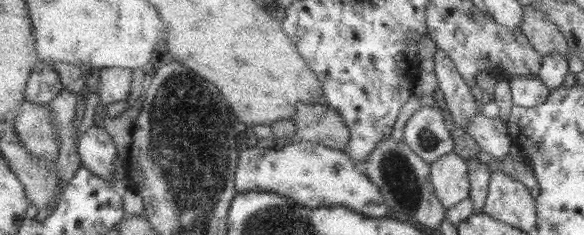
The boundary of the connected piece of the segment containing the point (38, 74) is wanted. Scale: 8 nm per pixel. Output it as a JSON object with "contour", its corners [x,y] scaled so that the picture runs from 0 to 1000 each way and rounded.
{"contour":[[[72,260],[63,268],[55,306],[45,413],[55,438],[82,447],[108,387],[103,319],[86,272]]]}

